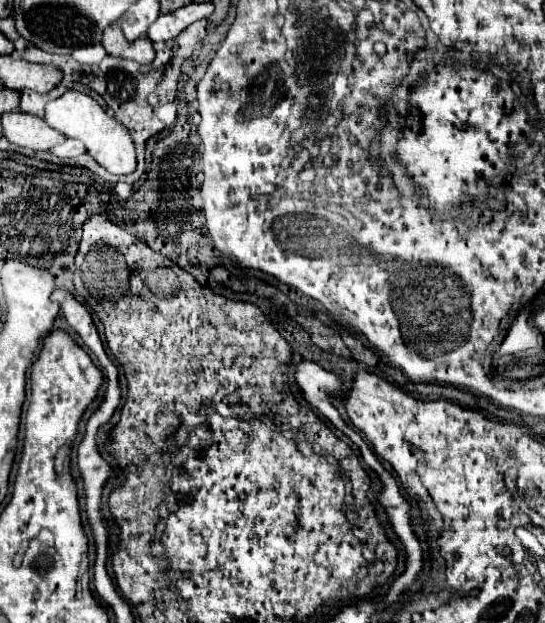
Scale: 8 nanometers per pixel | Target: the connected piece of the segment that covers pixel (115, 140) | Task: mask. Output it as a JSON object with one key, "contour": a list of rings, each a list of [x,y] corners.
{"contour":[[[70,90],[66,94],[62,94],[60,98],[52,100],[46,106],[46,114],[44,120],[58,132],[62,132],[68,138],[78,138],[86,144],[88,154],[102,164],[108,172],[112,174],[132,174],[136,170],[136,150],[134,150],[134,142],[130,138],[130,132],[124,124],[120,124],[116,118],[108,116],[106,110],[92,100],[88,94],[84,92],[76,92]]]}

